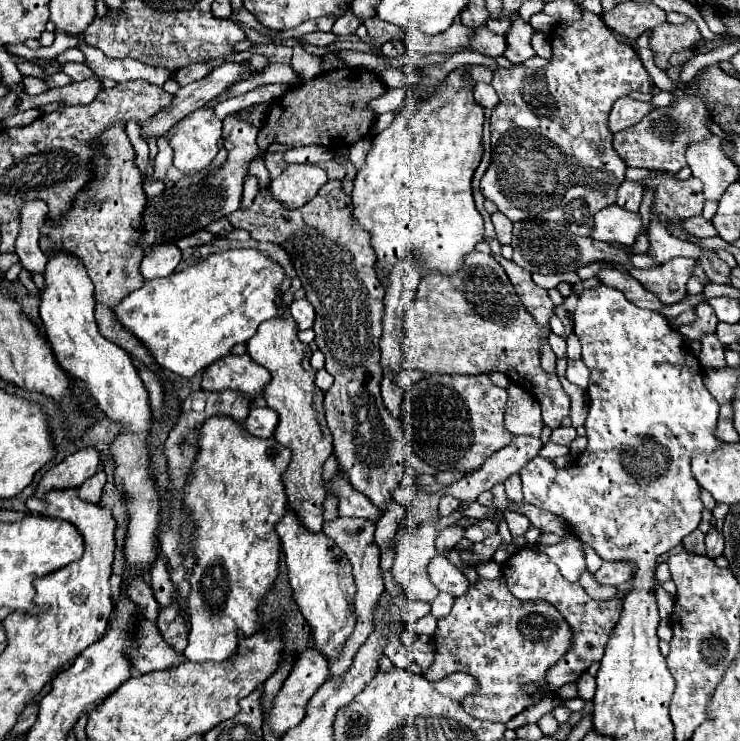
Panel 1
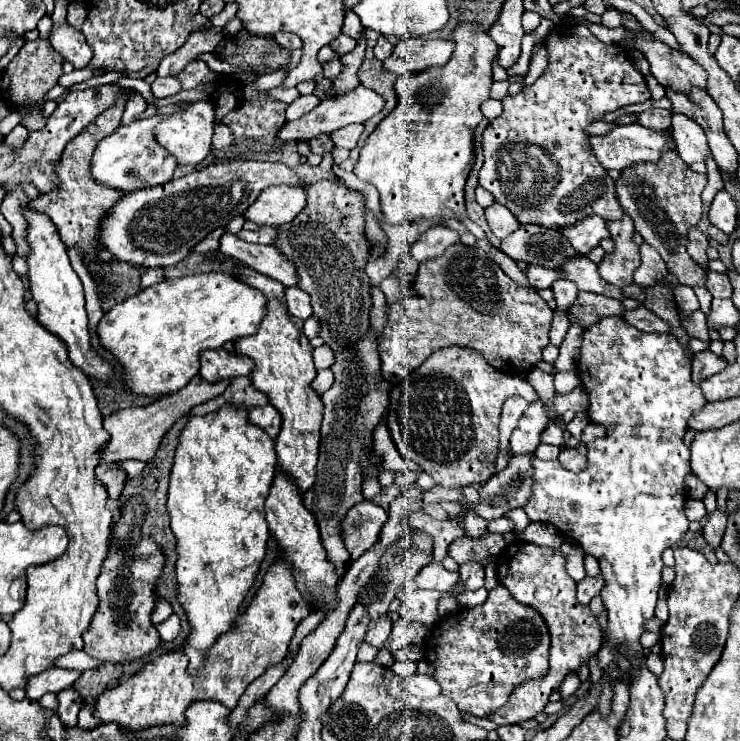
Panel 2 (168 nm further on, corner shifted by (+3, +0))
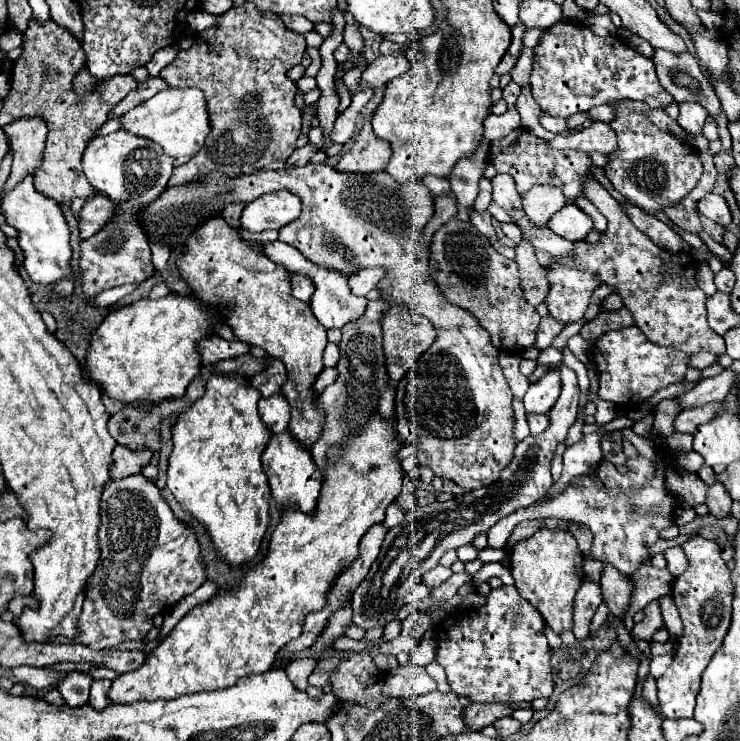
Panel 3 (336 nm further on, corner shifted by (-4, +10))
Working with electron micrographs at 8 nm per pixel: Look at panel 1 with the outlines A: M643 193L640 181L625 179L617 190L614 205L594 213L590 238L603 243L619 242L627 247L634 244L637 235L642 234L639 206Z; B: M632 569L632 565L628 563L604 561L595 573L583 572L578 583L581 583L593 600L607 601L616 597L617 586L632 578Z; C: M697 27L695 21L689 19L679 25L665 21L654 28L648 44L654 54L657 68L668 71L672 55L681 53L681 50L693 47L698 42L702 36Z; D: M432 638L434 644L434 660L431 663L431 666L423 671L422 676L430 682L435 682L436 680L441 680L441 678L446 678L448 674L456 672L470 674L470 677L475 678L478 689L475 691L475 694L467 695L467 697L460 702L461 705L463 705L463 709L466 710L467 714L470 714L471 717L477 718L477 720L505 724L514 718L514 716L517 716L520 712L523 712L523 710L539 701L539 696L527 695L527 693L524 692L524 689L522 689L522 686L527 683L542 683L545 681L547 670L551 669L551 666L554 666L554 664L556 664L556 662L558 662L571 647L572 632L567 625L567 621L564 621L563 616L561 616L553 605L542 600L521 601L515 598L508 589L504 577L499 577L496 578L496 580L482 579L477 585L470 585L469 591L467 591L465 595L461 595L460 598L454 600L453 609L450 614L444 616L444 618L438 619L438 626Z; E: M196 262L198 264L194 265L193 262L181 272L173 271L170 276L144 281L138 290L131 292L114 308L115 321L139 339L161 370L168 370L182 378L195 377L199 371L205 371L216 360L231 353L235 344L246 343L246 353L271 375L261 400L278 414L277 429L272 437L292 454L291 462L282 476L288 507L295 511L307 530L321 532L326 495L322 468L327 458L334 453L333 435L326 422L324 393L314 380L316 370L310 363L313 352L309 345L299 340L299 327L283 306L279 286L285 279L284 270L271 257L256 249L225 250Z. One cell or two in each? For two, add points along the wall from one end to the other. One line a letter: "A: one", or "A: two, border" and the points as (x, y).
A: two, border (614, 205), (616, 204), (628, 212), (638, 213)
B: two, border (592, 574), (592, 577), (600, 584), (611, 585), (615, 588)
C: one
D: one
E: two, border (279, 292), (274, 299), (277, 314), (264, 321), (246, 342)

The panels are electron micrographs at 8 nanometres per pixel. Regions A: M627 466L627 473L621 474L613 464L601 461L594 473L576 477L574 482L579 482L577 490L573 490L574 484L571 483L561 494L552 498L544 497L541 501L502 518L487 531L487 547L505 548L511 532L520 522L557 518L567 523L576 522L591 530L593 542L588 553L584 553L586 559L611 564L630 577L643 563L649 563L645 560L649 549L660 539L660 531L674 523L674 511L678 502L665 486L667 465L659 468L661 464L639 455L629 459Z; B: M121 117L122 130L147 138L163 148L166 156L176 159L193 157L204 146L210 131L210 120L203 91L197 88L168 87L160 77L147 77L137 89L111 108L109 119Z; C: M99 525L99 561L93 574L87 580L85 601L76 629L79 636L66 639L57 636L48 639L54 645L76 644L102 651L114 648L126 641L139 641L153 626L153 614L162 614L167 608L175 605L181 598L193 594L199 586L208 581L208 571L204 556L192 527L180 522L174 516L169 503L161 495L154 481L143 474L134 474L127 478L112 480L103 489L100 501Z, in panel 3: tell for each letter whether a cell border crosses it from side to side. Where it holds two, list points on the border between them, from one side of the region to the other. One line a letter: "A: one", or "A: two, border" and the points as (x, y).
A: one
B: two, border (168, 87), (157, 91), (145, 101), (131, 107), (121, 116)
C: one

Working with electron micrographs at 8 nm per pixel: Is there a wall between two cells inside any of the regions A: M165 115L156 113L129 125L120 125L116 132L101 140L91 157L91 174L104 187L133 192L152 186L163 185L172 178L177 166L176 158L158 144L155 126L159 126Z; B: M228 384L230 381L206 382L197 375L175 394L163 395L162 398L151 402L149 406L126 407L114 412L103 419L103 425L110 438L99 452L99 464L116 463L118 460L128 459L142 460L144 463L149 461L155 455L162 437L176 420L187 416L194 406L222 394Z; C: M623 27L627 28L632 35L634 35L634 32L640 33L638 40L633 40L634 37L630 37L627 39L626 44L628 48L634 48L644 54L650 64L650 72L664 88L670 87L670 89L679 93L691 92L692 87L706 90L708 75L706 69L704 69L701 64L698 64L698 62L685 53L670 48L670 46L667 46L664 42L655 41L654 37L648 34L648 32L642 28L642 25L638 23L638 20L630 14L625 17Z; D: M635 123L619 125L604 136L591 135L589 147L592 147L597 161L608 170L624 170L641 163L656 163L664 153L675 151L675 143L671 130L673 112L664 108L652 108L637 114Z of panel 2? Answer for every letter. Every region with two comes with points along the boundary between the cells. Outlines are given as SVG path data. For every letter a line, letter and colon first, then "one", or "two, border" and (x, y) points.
A: one
B: one
C: one
D: two, border (637, 120), (639, 123), (656, 130), (666, 130), (669, 128)

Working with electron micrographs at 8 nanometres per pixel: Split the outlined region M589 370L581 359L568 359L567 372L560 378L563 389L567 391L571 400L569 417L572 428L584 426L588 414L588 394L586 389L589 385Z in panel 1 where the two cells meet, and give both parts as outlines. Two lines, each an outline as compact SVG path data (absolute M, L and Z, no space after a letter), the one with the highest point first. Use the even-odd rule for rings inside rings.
M568 359L567 372L565 372L564 378L567 378L571 384L586 390L589 385L589 375L590 373L585 362L582 362L581 359Z
M560 378L563 389L567 391L571 400L569 417L572 421L572 428L577 429L584 426L588 414L588 394L583 388L571 384L567 378Z

